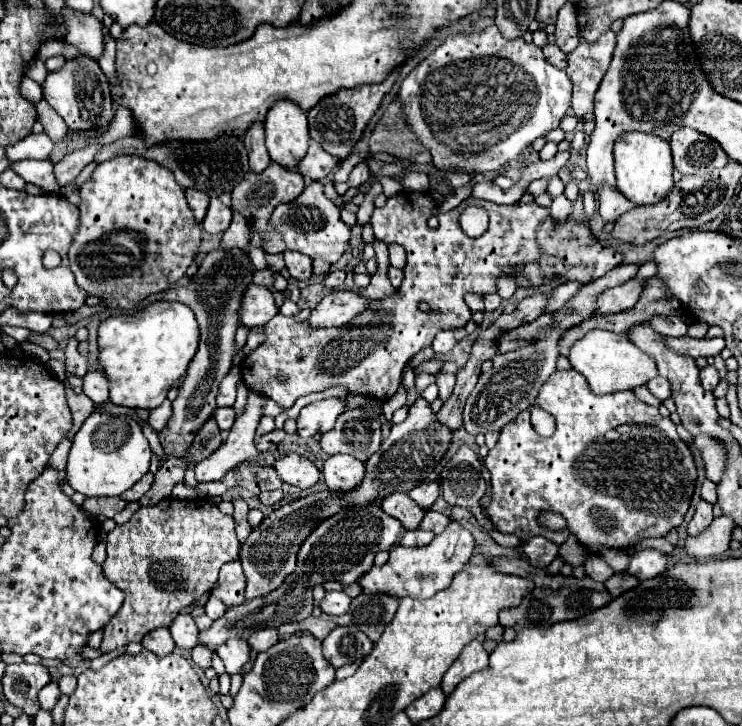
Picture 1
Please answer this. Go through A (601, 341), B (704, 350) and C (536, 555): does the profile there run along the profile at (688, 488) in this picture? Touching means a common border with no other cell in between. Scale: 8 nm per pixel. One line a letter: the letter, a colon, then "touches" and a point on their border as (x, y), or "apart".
A: touches (591, 388)
B: apart
C: touches (541, 536)

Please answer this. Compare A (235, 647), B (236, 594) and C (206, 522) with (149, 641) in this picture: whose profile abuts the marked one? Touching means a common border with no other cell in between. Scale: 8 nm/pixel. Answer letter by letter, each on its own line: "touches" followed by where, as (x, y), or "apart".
A: apart
B: apart
C: touches (152, 630)

